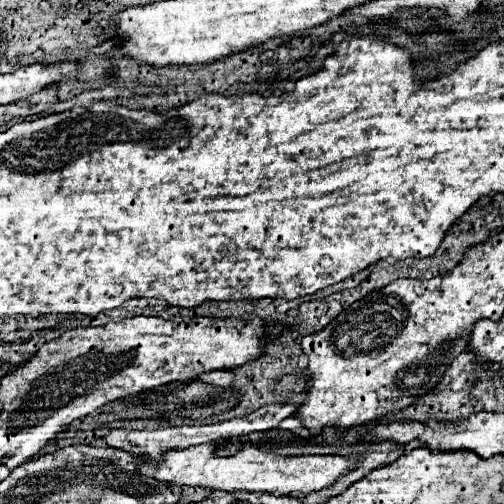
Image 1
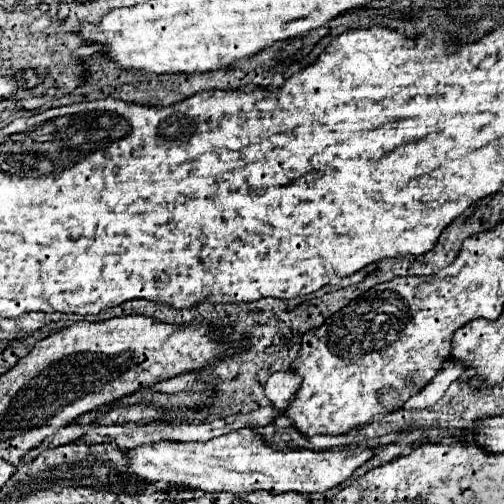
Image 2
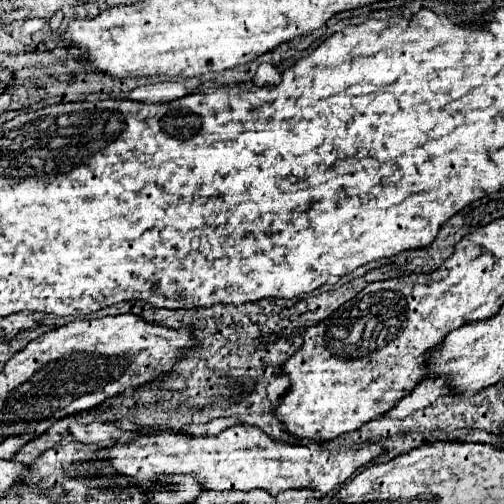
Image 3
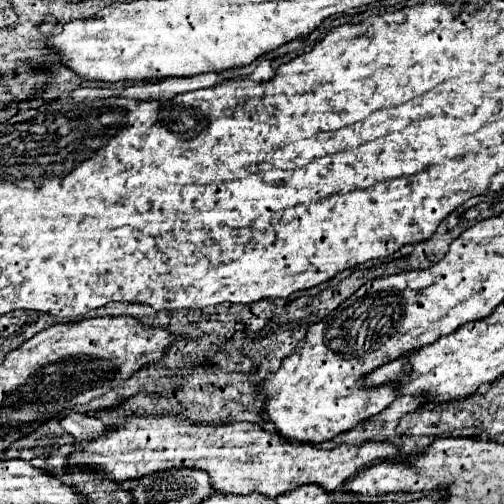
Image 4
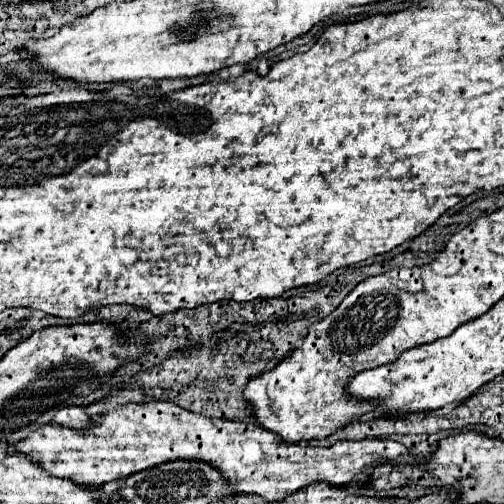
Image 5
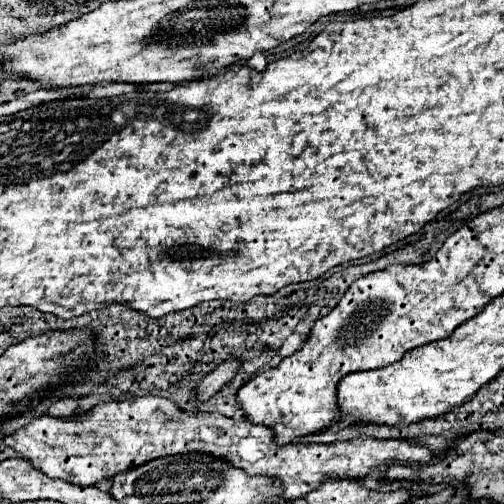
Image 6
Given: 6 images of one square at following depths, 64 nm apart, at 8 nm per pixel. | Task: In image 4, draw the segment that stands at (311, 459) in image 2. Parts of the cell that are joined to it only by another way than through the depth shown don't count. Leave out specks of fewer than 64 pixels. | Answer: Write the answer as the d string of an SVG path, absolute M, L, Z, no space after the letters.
M130 416L98 440L74 442L74 448L76 452L68 456L70 464L86 464L98 472L112 474L118 482L136 480L168 468L198 468L208 472L214 490L230 494L250 494L256 490L268 498L276 498L302 484L318 484L326 492L334 492L372 462L398 456L398 448L388 442L364 442L362 446L340 444L334 450L320 450L312 444L290 444L252 422L224 426L190 424L182 416Z

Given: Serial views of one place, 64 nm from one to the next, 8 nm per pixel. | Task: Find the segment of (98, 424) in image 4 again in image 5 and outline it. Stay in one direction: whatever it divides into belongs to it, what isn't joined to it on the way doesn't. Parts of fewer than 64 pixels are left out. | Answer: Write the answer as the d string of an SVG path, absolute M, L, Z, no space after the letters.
M68 406L68 408L56 408L54 420L60 426L68 426L74 430L88 430L88 426L94 424L94 420L84 412L84 408Z

